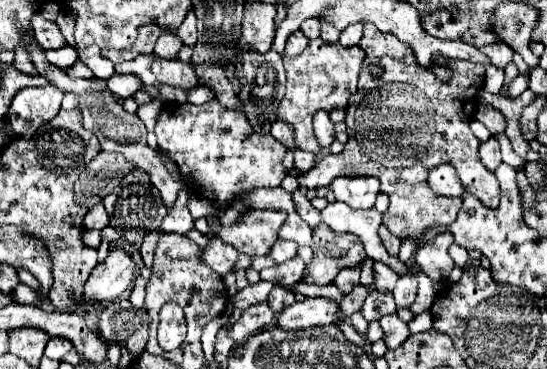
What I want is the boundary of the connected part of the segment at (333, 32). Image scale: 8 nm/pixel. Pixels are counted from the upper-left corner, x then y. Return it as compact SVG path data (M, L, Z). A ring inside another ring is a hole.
M320 19L321 22L321 38L325 42L335 43L339 39L340 32L331 24Z

